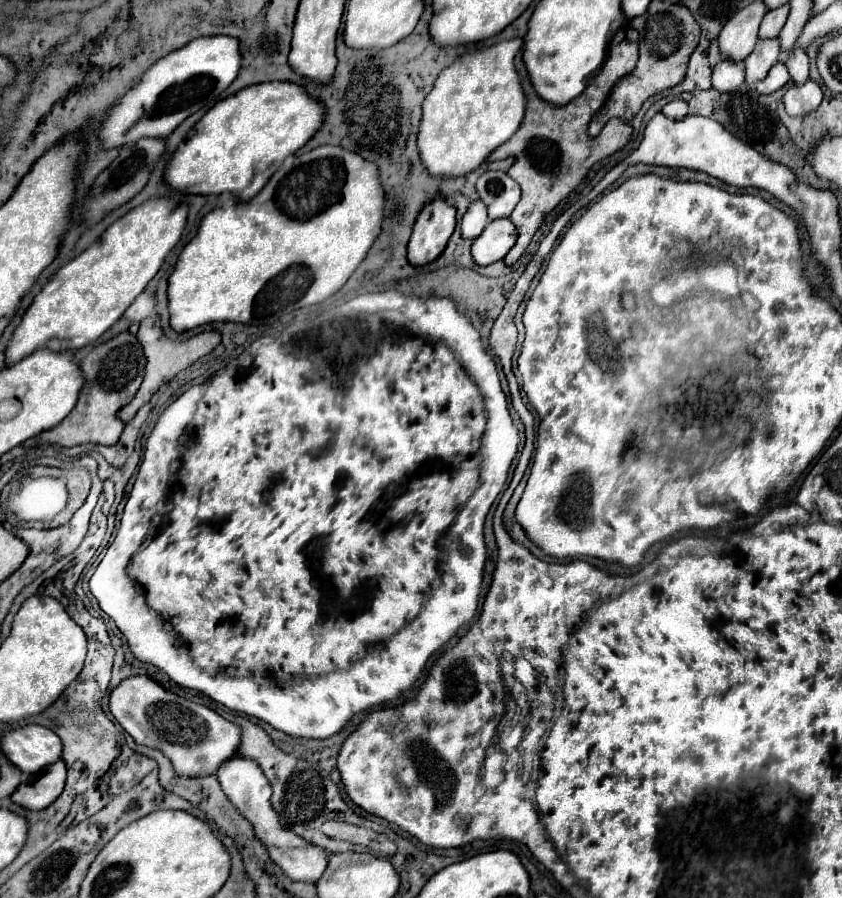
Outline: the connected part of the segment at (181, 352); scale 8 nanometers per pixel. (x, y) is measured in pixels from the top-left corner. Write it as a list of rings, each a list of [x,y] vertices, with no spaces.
[[[202,331],[202,333],[194,335],[194,337],[188,339],[188,341],[182,341],[182,345],[174,345],[174,349],[144,349],[144,357],[148,359],[144,381],[142,381],[138,393],[134,395],[134,399],[132,399],[126,407],[122,407],[122,409],[118,411],[118,419],[122,419],[124,423],[128,423],[128,421],[136,415],[136,411],[138,411],[144,403],[150,401],[150,397],[154,395],[154,391],[156,391],[164,381],[170,381],[170,379],[172,379],[174,375],[178,375],[182,369],[190,367],[190,365],[192,365],[194,361],[198,361],[200,357],[208,355],[218,343],[220,343],[220,335],[218,335],[216,331]]]

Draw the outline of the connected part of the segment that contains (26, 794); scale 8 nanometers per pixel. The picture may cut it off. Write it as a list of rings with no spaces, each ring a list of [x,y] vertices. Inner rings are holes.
[[[60,759],[54,765],[50,765],[50,769],[44,769],[40,775],[20,785],[12,793],[12,801],[24,809],[42,811],[60,797],[64,781],[66,781],[66,765]]]

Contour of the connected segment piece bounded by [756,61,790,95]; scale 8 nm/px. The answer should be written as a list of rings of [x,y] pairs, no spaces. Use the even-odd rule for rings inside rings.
[[[778,61],[778,63],[768,71],[768,75],[766,75],[762,81],[756,83],[756,91],[758,91],[758,93],[766,93],[766,95],[768,95],[768,93],[774,93],[774,91],[782,89],[788,79],[790,79],[790,75],[788,75],[786,65]]]

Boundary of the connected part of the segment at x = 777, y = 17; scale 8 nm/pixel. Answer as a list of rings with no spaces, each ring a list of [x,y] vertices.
[[[788,3],[782,5],[782,7],[776,7],[776,9],[772,9],[772,11],[768,11],[766,17],[762,19],[758,37],[762,37],[762,39],[766,39],[766,37],[768,37],[768,39],[770,39],[770,37],[778,37],[780,29],[782,29],[784,23],[786,23],[788,13],[790,13],[790,5],[788,5]]]

